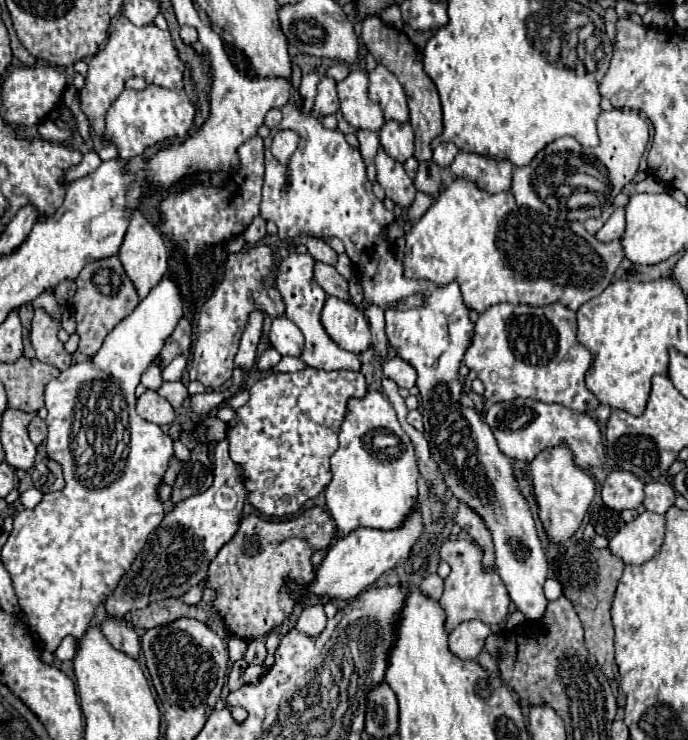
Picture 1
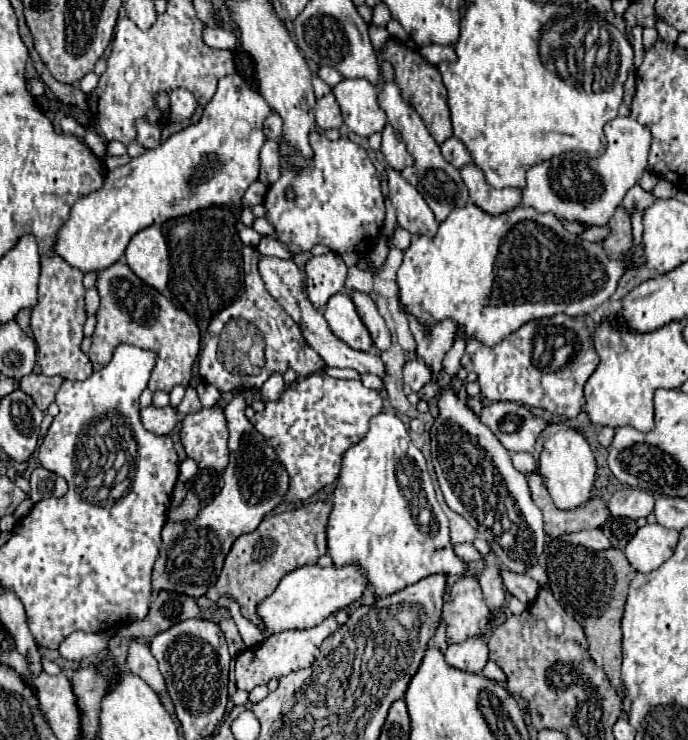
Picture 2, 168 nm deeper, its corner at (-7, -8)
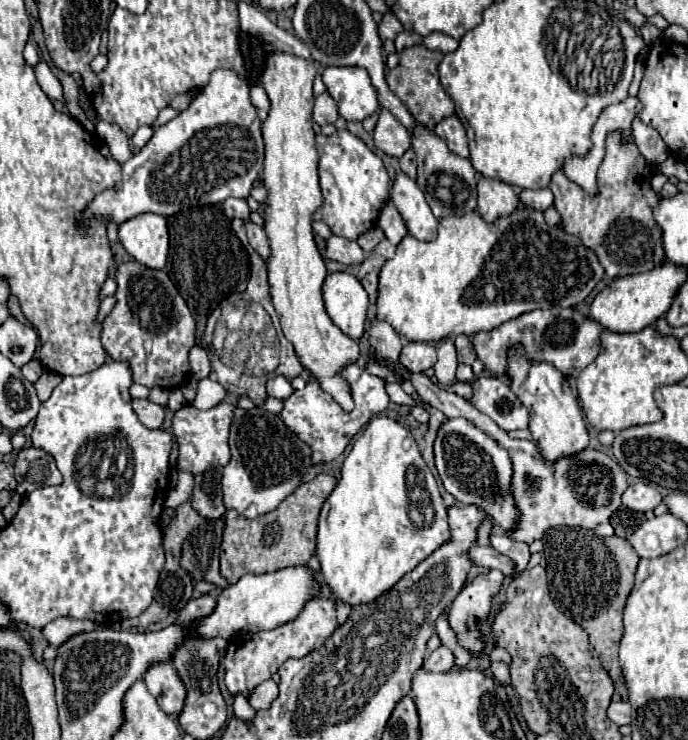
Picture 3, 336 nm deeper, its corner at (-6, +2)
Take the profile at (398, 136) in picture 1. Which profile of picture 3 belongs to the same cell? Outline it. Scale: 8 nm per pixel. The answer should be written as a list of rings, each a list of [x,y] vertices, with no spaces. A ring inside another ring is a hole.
[[[381,109],[379,113],[373,139],[375,147],[391,157],[401,157],[411,147],[411,135],[407,133],[407,129],[403,129],[403,125],[399,125],[399,121],[387,109]]]

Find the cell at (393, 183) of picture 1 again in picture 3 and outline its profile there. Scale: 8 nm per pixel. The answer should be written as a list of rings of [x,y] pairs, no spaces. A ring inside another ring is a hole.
[[[399,171],[391,191],[395,191],[393,203],[401,211],[407,233],[419,241],[433,241],[437,237],[437,219],[417,183]]]

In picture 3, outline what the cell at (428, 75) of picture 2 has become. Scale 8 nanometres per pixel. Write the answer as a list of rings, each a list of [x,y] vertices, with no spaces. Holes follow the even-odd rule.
[[[413,45],[399,53],[399,65],[391,69],[387,75],[389,89],[403,101],[403,105],[409,109],[415,121],[427,129],[433,129],[443,117],[449,117],[455,111],[453,101],[449,99],[449,95],[443,91],[439,83],[437,67],[441,59],[443,59],[441,51],[431,51],[425,45]]]

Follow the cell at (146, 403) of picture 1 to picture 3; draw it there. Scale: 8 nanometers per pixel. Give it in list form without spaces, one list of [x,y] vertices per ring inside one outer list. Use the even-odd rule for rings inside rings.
[[[133,399],[133,409],[147,429],[159,429],[165,419],[165,409],[147,399]]]

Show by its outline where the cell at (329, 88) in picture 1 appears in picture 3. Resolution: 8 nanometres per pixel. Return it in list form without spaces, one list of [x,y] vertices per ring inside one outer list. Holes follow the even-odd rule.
[[[325,91],[315,99],[315,107],[313,107],[313,121],[317,125],[327,125],[327,123],[335,123],[337,121],[337,105],[333,101],[333,97]]]

